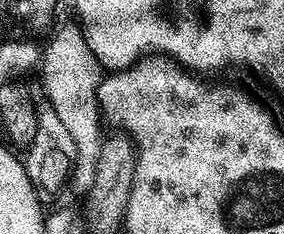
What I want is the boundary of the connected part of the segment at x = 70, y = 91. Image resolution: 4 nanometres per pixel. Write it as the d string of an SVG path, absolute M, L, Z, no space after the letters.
M72 24L69 30L60 30L53 36L52 43L49 46L47 44L43 51L43 72L47 105L52 106L54 112L58 112L58 120L62 120L62 125L69 130L78 148L76 173L72 175L71 189L91 187L102 145L102 113L100 100L96 95L102 81L102 67L94 52L90 52L90 48L84 42L84 33L79 25Z

